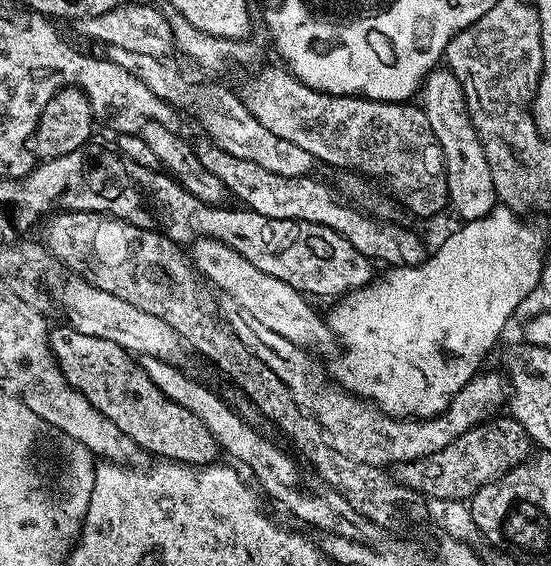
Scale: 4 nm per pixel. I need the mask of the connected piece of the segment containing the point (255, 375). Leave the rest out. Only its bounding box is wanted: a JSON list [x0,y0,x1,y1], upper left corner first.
[42,212,397,530]

